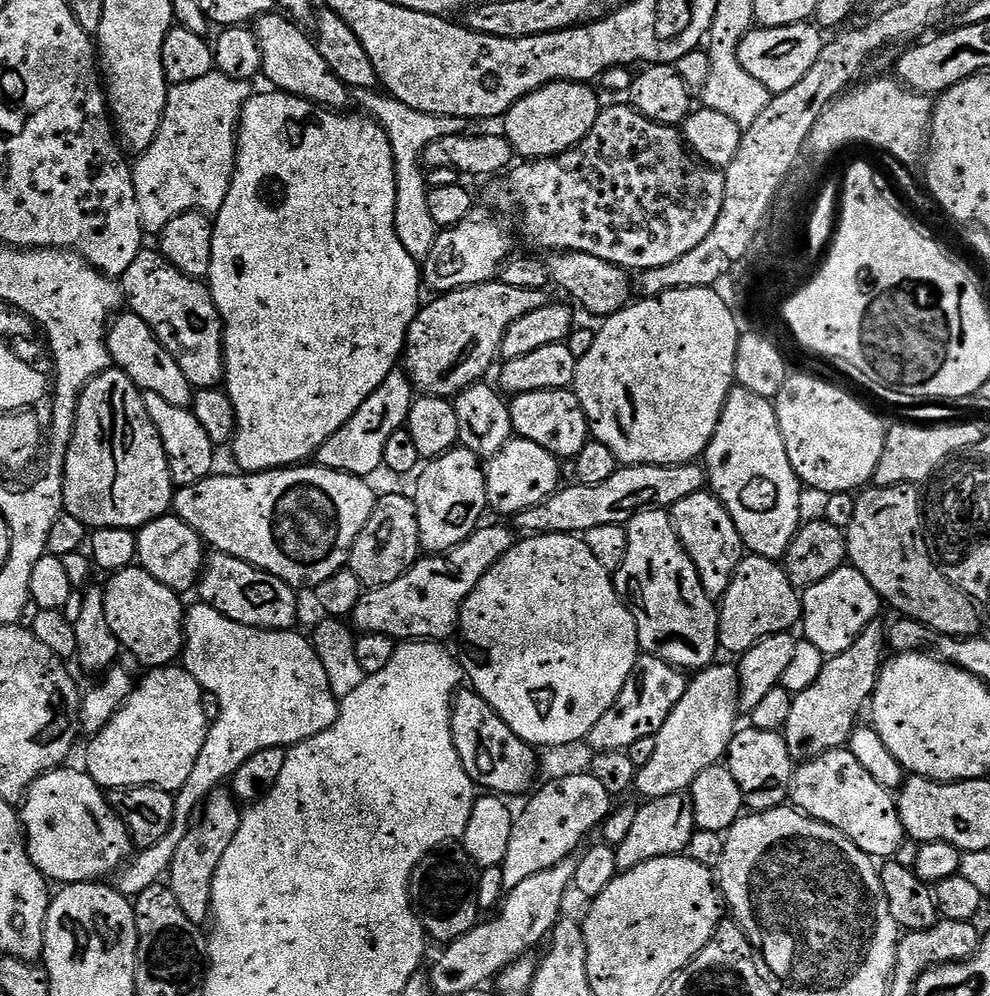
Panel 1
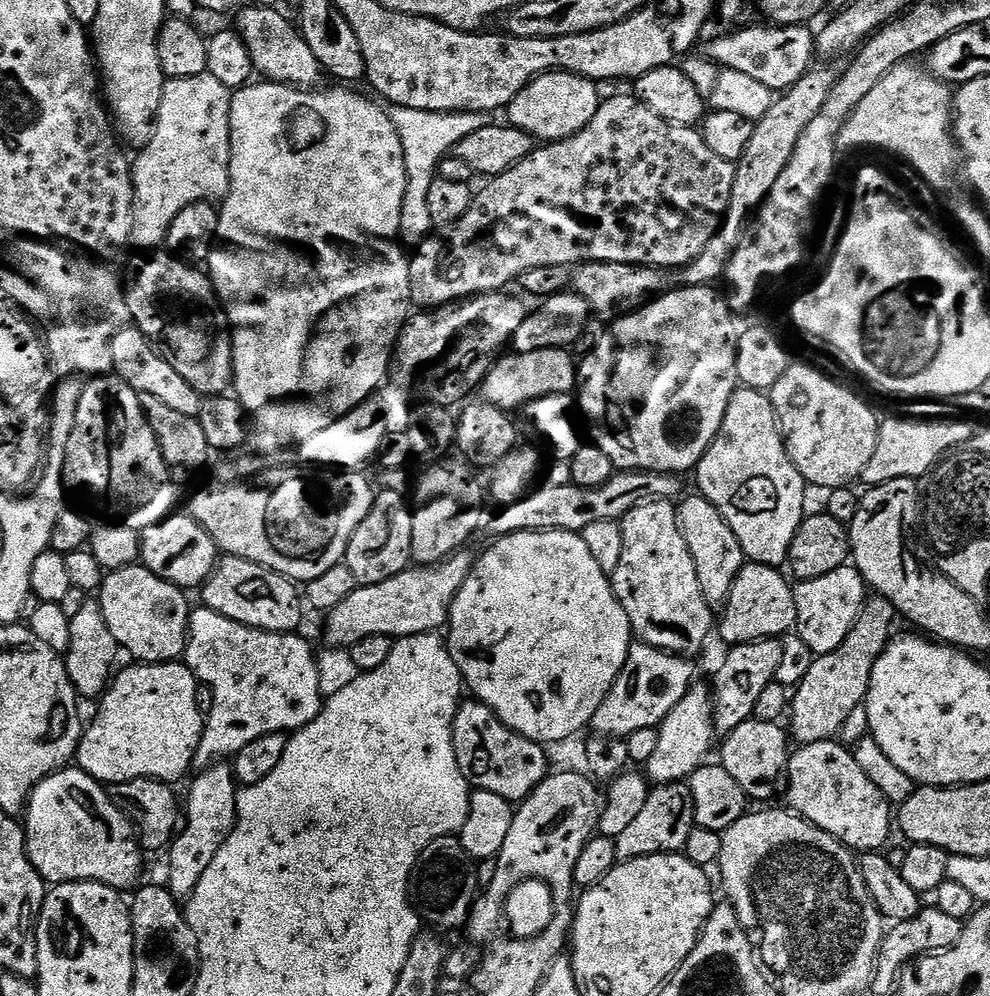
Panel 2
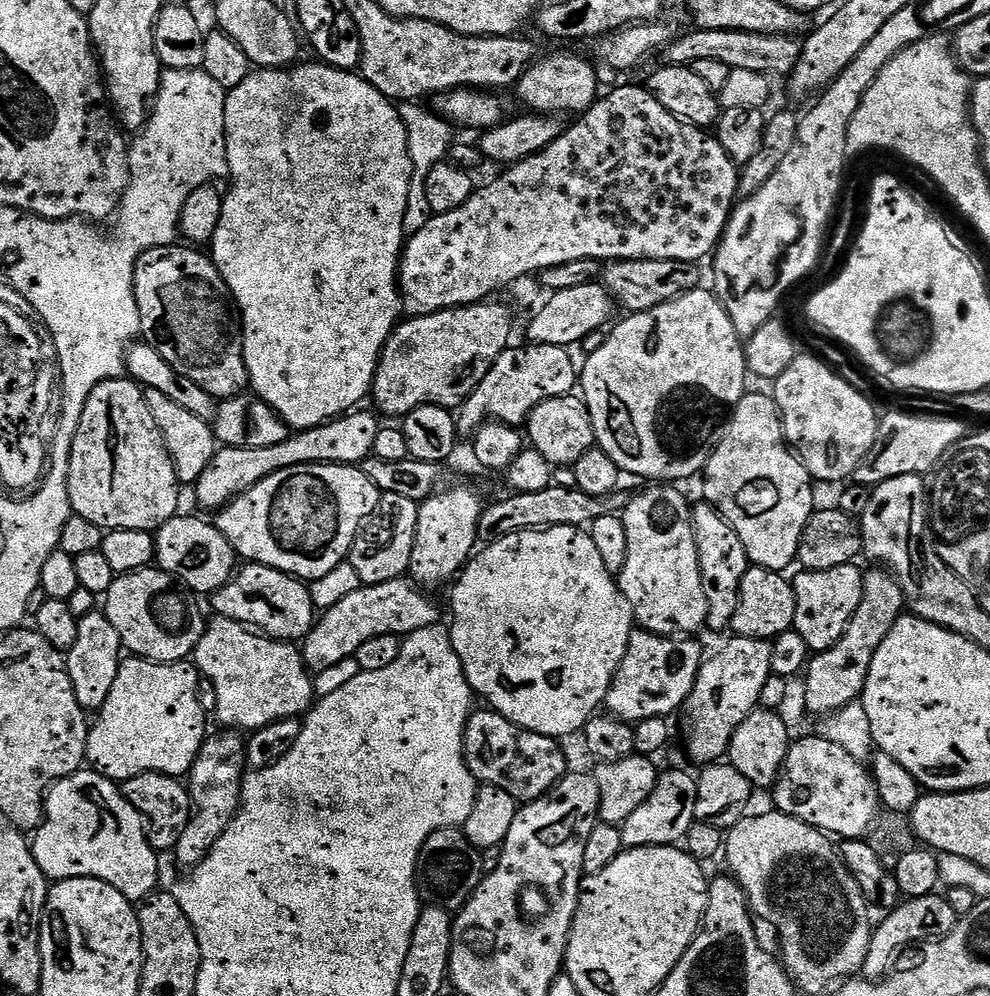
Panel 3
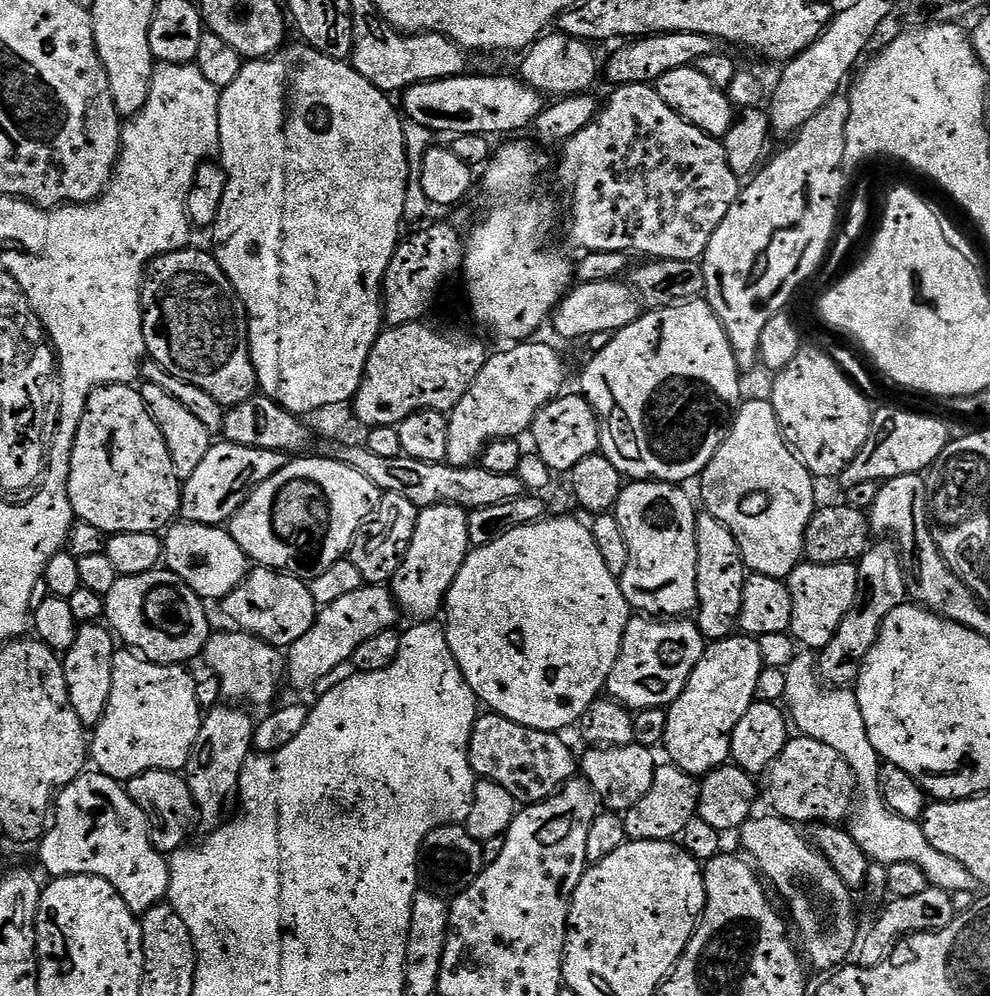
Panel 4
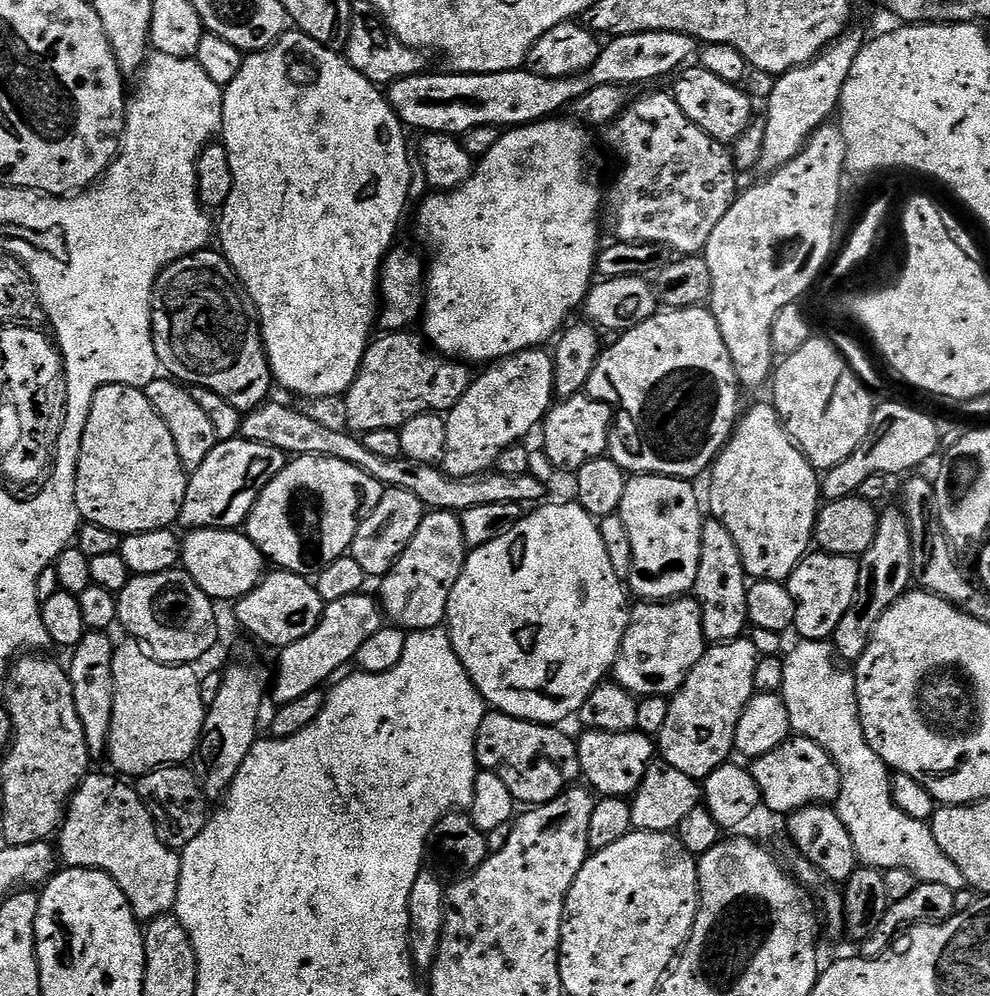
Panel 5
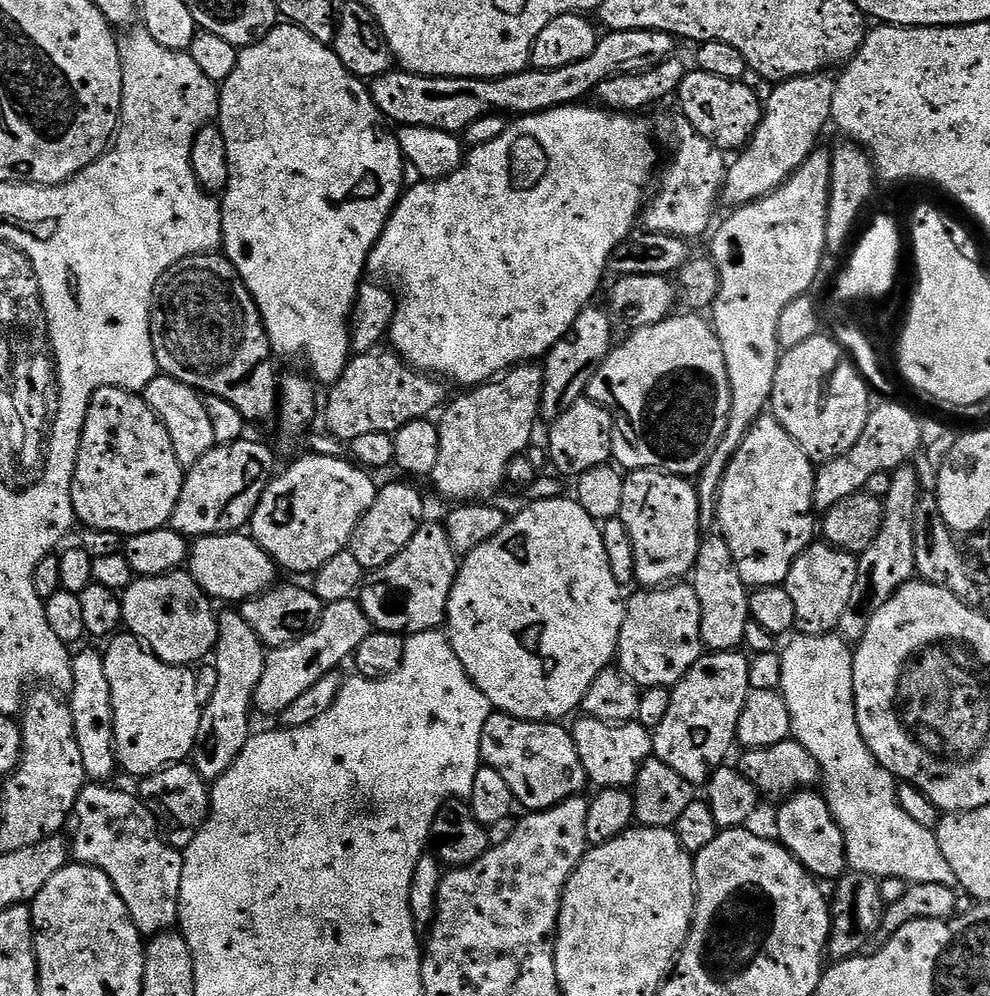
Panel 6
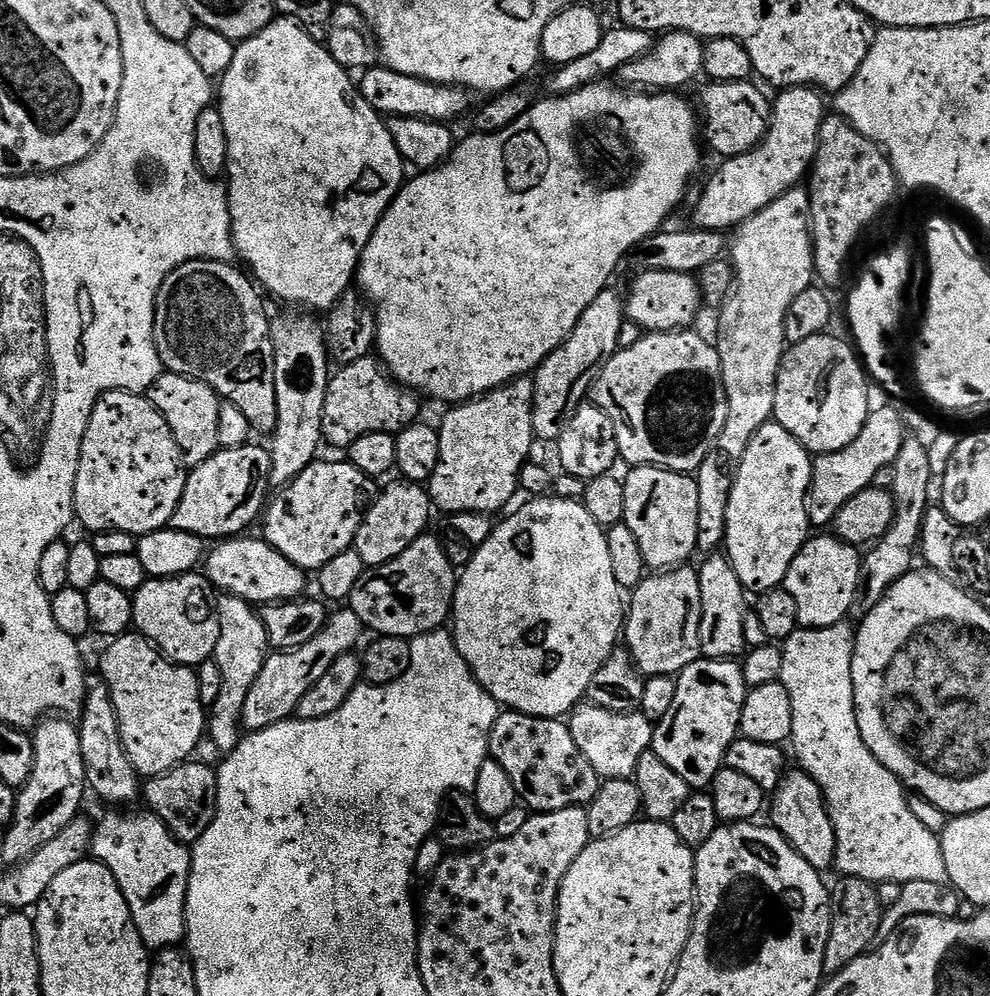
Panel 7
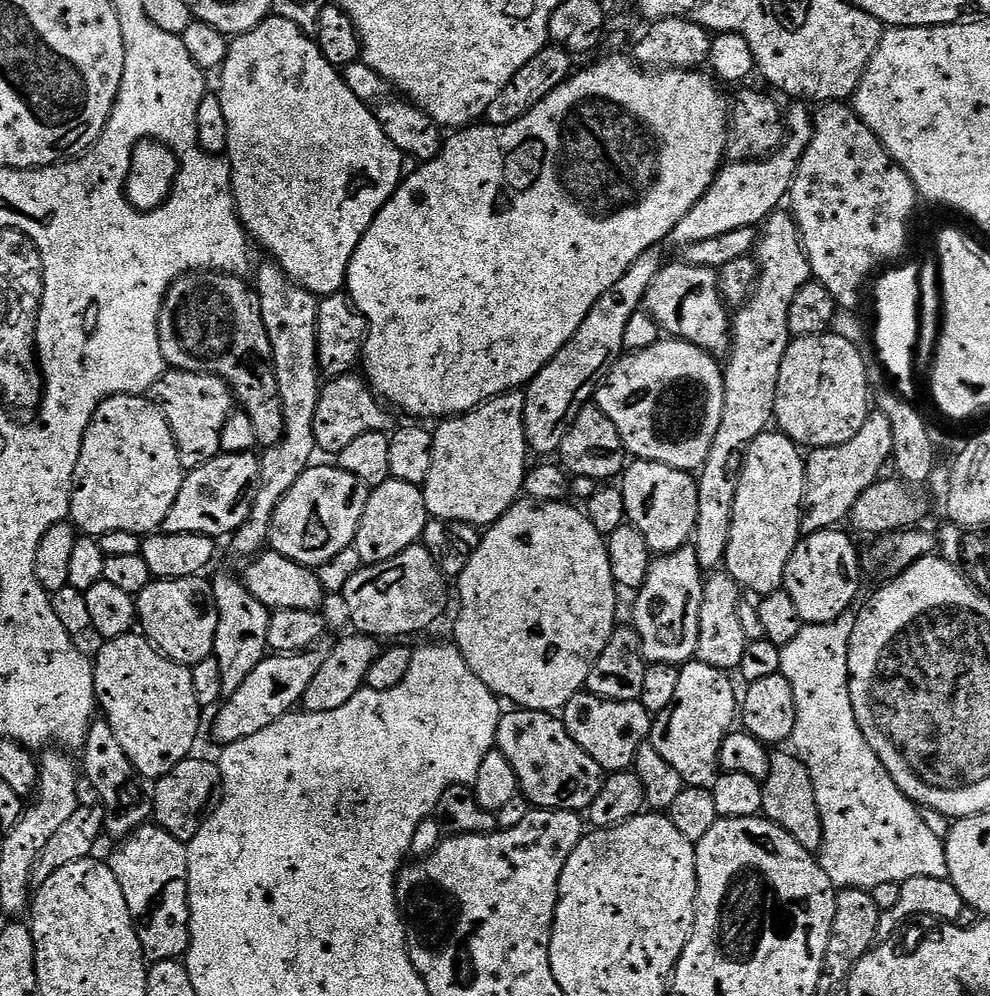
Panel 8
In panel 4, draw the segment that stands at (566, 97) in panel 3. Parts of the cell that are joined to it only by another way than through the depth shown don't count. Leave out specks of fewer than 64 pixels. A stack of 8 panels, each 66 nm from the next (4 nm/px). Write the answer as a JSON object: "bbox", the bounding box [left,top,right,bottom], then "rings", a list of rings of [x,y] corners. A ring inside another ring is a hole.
{"bbox":[519,31,596,98],"rings":[[[552,31],[534,41],[523,53],[519,79],[548,98],[587,93],[591,89],[588,87],[596,80],[596,52],[592,49],[595,47],[589,41],[570,38],[565,32]]]}

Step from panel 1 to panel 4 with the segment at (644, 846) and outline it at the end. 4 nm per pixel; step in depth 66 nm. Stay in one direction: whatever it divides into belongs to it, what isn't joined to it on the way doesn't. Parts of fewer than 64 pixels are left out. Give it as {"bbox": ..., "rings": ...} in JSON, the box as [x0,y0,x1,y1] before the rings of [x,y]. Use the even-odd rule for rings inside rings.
{"bbox":[623,762,700,841],"rings":[[[671,762],[661,763],[642,802],[623,813],[624,835],[628,840],[675,841],[686,830],[686,824],[698,816],[699,806],[700,786],[697,777],[686,774]]]}

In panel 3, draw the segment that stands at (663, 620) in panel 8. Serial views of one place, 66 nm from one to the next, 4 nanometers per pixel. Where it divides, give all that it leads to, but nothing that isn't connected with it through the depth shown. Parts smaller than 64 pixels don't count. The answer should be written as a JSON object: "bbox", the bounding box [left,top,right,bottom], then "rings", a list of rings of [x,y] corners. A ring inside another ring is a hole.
{"bbox":[606,630,705,722],"rings":[[[643,630],[633,631],[630,642],[626,646],[626,654],[620,663],[620,669],[608,691],[606,708],[617,720],[635,722],[646,718],[671,717],[671,712],[676,712],[688,703],[688,696],[694,690],[694,682],[700,673],[700,665],[704,663],[705,653],[700,653],[699,639],[677,638],[674,636],[659,636],[653,632]]]}

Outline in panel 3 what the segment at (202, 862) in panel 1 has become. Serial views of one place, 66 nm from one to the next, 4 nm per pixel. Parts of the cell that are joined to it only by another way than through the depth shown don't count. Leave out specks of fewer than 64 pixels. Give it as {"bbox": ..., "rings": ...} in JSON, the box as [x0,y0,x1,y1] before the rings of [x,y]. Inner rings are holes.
{"bbox":[174,730,246,870],"rings":[[[224,730],[221,733],[221,736],[209,735],[205,739],[198,758],[186,777],[188,794],[192,797],[192,817],[186,830],[182,830],[182,838],[178,838],[174,849],[174,857],[176,856],[177,862],[184,870],[191,870],[204,861],[214,842],[222,838],[226,826],[230,826],[240,808],[240,788],[244,785],[246,775],[246,740],[243,735],[232,730]]]}

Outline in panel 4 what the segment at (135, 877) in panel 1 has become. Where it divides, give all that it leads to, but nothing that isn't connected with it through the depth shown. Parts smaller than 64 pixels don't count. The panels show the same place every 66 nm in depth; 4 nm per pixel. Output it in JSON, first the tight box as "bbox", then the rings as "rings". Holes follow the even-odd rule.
{"bbox":[202,631,286,706],"rings":[[[217,631],[209,636],[202,660],[212,667],[213,674],[220,679],[220,692],[228,699],[225,701],[235,702],[240,706],[270,703],[279,694],[280,680],[282,684],[286,676],[286,660],[281,649],[273,648],[265,640],[259,640],[248,632],[231,631]]]}

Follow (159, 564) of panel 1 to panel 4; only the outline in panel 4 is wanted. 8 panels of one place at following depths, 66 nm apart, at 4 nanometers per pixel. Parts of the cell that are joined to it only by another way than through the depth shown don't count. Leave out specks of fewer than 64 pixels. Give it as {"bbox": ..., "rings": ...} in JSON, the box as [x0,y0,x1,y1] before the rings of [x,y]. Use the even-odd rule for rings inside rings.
{"bbox":[163,522,250,602],"rings":[[[176,522],[163,533],[164,541],[164,559],[167,571],[174,572],[194,594],[198,594],[200,599],[205,602],[224,601],[235,588],[243,582],[250,571],[250,561],[248,555],[234,542],[234,538],[228,532],[227,527],[217,526],[215,524],[190,524],[187,522]]]}

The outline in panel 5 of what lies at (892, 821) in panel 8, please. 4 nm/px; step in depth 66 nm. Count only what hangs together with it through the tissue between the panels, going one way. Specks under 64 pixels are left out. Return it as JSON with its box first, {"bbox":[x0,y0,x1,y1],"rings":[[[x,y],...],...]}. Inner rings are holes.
{"bbox":[782,640,965,893],"rings":[[[800,640],[797,648],[789,656],[783,657],[784,686],[782,695],[784,705],[790,714],[792,732],[797,736],[810,738],[830,754],[838,766],[840,775],[840,797],[834,805],[838,818],[842,818],[842,826],[850,834],[852,849],[856,851],[856,859],[861,865],[879,870],[910,870],[922,884],[946,886],[954,893],[965,891],[964,875],[946,854],[942,854],[942,846],[934,842],[931,827],[922,821],[908,817],[892,801],[890,769],[888,765],[874,754],[870,742],[866,742],[866,734],[862,730],[858,698],[856,697],[856,678],[851,671],[843,672],[841,665],[834,659],[834,649],[827,640]]]}

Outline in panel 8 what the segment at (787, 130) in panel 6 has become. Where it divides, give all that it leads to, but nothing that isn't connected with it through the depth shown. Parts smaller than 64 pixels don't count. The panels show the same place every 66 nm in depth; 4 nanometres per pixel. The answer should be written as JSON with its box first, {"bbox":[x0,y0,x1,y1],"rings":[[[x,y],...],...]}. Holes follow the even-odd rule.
{"bbox":[667,102,813,250],"rings":[[[796,102],[792,109],[787,109],[786,124],[790,135],[784,143],[763,160],[742,160],[728,162],[717,172],[714,182],[686,210],[686,214],[674,226],[668,235],[667,243],[673,244],[676,250],[682,250],[694,242],[702,242],[705,238],[718,238],[721,234],[730,234],[730,230],[756,228],[777,211],[787,201],[788,191],[792,189],[794,174],[798,170],[798,162],[802,162],[802,154],[806,154],[806,146],[810,146],[812,137],[813,113],[808,113],[809,105]]]}

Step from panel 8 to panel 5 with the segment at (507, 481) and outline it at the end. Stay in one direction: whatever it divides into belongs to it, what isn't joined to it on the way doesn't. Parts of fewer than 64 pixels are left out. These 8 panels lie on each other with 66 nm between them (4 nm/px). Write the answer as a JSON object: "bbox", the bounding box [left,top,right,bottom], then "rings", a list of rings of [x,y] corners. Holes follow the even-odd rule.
{"bbox":[442,348,554,478],"rings":[[[531,348],[504,360],[497,360],[491,366],[485,367],[480,377],[473,379],[468,385],[466,394],[447,413],[446,419],[446,454],[442,461],[442,470],[447,476],[466,478],[467,476],[483,476],[485,472],[495,469],[496,459],[511,444],[527,441],[532,431],[537,431],[544,415],[554,403],[554,362],[549,353],[540,348]]]}

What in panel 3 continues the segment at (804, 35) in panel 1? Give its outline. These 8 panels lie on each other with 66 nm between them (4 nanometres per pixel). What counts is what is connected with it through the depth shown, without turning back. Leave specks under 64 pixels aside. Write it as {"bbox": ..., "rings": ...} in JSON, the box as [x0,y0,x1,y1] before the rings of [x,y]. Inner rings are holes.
{"bbox":[662,28,802,78],"rings":[[[696,28],[679,35],[667,48],[662,56],[667,63],[690,66],[694,62],[703,62],[706,58],[714,58],[714,62],[726,62],[726,66],[738,70],[757,72],[759,76],[775,78],[787,77],[794,70],[800,57],[802,47],[799,39],[787,36],[763,36],[753,32],[731,32],[730,30],[706,30]]]}

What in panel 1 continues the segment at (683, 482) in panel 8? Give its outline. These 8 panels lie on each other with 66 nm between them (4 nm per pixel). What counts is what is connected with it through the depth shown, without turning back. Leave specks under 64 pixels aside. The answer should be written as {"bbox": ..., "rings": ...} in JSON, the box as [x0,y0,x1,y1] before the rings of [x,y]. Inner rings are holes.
{"bbox":[614,507,720,674],"rings":[[[651,507],[629,520],[626,562],[614,574],[616,593],[636,619],[641,653],[656,656],[671,668],[695,674],[717,658],[720,613],[706,594],[694,562],[686,554],[667,511]]]}

